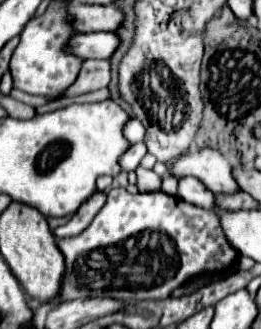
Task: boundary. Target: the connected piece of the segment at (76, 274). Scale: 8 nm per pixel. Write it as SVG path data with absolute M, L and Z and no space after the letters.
M111 189L107 193L105 207L95 215L91 225L75 237L57 239L57 247L65 257L59 301L87 297L111 297L129 303L143 299L167 299L175 287L181 287L199 275L219 275L229 271L239 257L235 247L231 247L223 235L217 211L205 211L191 203L183 203L183 199L171 197L163 191L131 195L125 189Z

